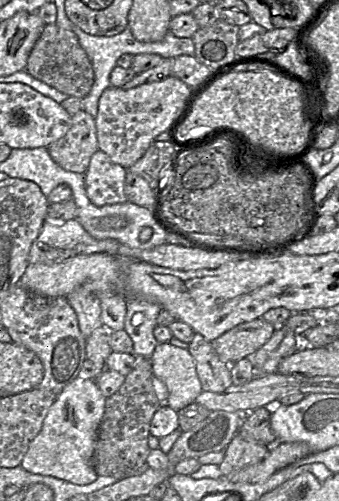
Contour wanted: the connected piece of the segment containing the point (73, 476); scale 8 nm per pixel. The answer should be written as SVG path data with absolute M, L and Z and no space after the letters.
M77 377L70 382L49 408L40 432L29 444L20 465L33 474L53 476L76 485L94 482L98 474L92 465L92 455L105 401L95 380Z

